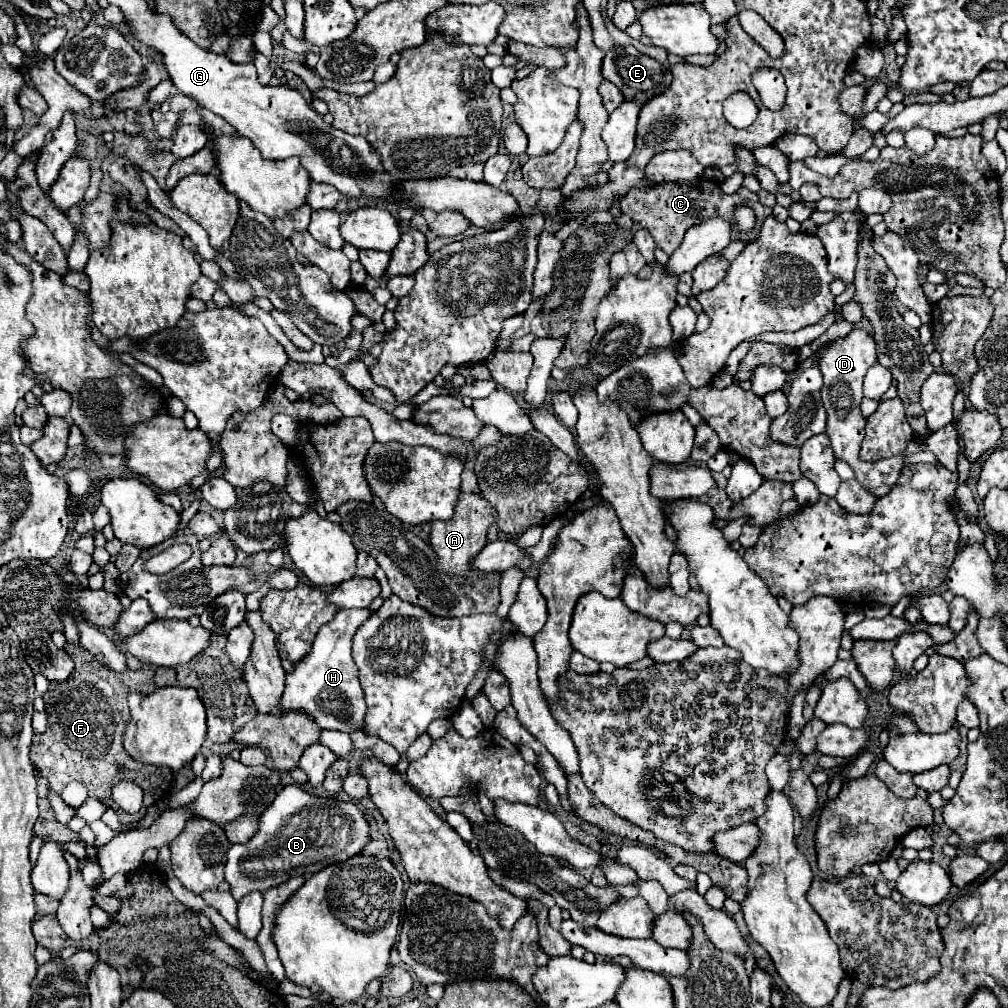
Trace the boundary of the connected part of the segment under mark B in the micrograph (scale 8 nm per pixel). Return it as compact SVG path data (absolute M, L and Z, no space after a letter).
M284 786L274 804L262 814L260 830L250 844L234 844L228 850L226 882L238 902L244 894L278 886L292 876L316 874L326 864L344 862L364 852L370 842L370 824L354 802L342 802L332 796L320 798L300 786Z

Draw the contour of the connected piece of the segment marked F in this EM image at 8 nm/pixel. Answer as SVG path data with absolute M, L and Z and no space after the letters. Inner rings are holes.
M66 644L64 648L72 660L74 660L74 672L70 678L66 678L64 682L50 682L48 692L44 694L44 702L46 702L46 714L48 714L48 728L44 734L34 734L34 742L32 742L32 750L30 750L30 760L34 762L34 766L40 770L40 774L48 780L50 788L54 792L62 792L62 788L70 782L70 780L78 780L86 786L90 796L96 798L104 798L104 800L112 800L112 784L118 784L120 780L130 780L136 782L142 790L148 790L148 804L156 804L158 800L166 798L172 786L172 772L170 768L160 768L160 766L148 766L142 762L132 760L122 744L122 736L126 730L126 724L130 722L130 710L128 710L128 692L130 690L140 690L140 692L154 692L154 672L156 666L152 664L142 664L142 668L138 672L128 670L124 674L112 672L108 668L104 668L94 654L90 654L86 648L82 648L80 644ZM118 766L124 766L122 772L118 772Z

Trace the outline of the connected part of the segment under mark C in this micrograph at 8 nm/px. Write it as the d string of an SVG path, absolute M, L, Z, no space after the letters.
M694 178L688 182L684 182L684 180L682 182L662 182L662 184L656 184L654 188L640 188L640 190L628 192L620 200L620 210L624 214L628 214L636 224L650 230L656 244L668 256L682 244L682 238L692 224L698 224L698 220L704 220L710 216L734 218L734 210L738 206L748 206L754 210L756 226L762 226L762 222L772 214L772 208L760 204L758 194L754 194L746 188L740 188L736 194L728 196L720 190L720 186L716 182L704 180L704 178Z

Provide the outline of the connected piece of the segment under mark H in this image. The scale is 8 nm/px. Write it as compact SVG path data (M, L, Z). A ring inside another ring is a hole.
M372 608L340 610L328 624L324 624L314 638L312 650L300 662L294 664L292 672L286 672L286 686L280 698L282 712L302 712L320 726L320 730L356 732L364 730L366 702L358 682L358 668L350 656L352 638L356 630L372 616Z

